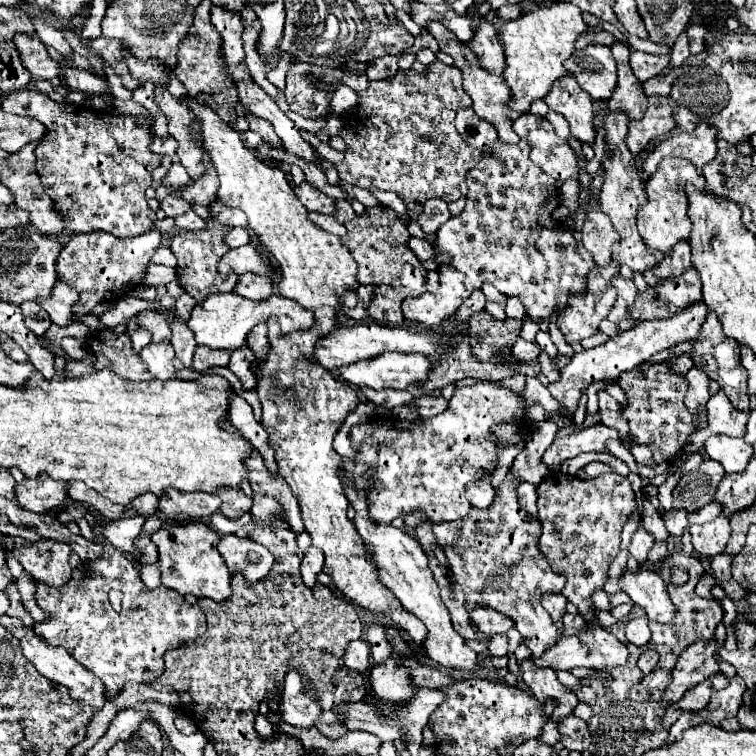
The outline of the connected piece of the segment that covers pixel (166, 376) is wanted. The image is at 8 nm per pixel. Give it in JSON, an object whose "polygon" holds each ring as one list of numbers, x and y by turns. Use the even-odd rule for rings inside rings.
{"polygon":[[162,342,162,344,148,344,142,352,140,352,142,362,146,364,146,370,158,378,158,380,170,380,174,378,174,348,170,346,170,342]]}

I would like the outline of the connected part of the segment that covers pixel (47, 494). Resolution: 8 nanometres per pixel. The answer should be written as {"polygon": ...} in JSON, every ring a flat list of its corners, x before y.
{"polygon":[[46,472,34,479,25,479,24,484,18,484,16,488,18,504,38,514,52,514,60,510,66,498,66,482,54,482]]}

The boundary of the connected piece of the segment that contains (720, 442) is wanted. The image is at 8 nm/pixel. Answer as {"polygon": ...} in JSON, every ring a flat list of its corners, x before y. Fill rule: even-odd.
{"polygon":[[712,436,706,440,706,454,718,460,726,474,742,472,750,458,754,456,752,446,748,446,742,438,728,438,728,436]]}

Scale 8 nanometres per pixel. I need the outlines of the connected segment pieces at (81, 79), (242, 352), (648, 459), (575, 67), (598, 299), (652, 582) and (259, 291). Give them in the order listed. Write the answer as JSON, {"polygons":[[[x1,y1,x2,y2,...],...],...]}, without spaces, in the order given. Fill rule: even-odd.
{"polygons":[[[68,68,64,72,64,80,70,90,78,90,82,94,106,94,108,92,108,84,102,82,100,78,92,76,88,70]],[[242,346,232,352,230,364,228,364,228,368,238,376,238,380,246,390,256,390,256,384,258,384,256,374,252,370,252,362,254,362,254,352,248,346]],[[634,444,634,446,630,448,630,452,634,454,636,462,646,464,646,466,654,466,654,462,652,462,652,454,650,454,648,446,638,446,638,444]],[[592,44,584,50,576,50,566,62,566,70,594,100,610,98,610,94,614,92,616,62,608,46]],[[610,286,604,294,572,296,566,310,558,316,558,330,566,342,580,342,598,332,598,324,608,316,616,300,616,290]],[[640,566,636,574,624,570,620,578,620,588,632,598,632,602,646,610,648,620,670,624,676,618,676,606,666,594,664,580,650,568]],[[240,274,234,292,248,300,266,300,268,296,272,296,274,290,272,290,272,280,268,276]]]}

